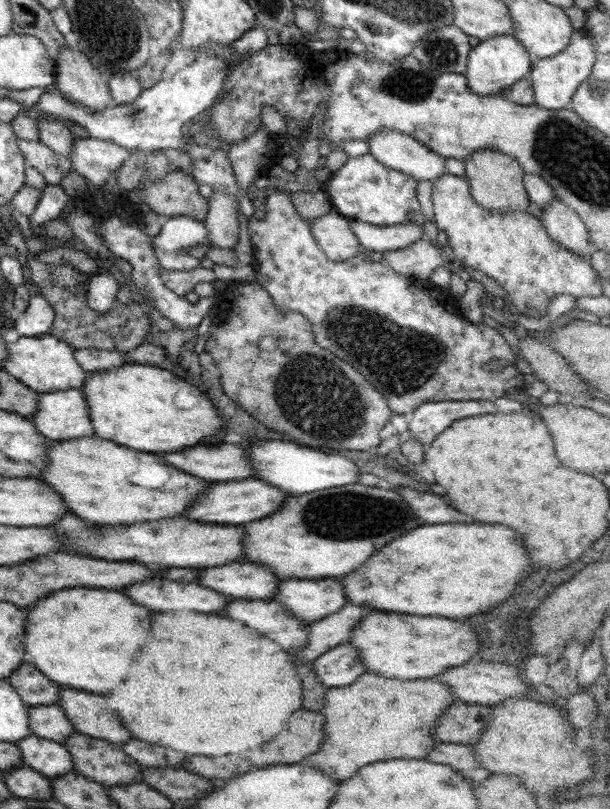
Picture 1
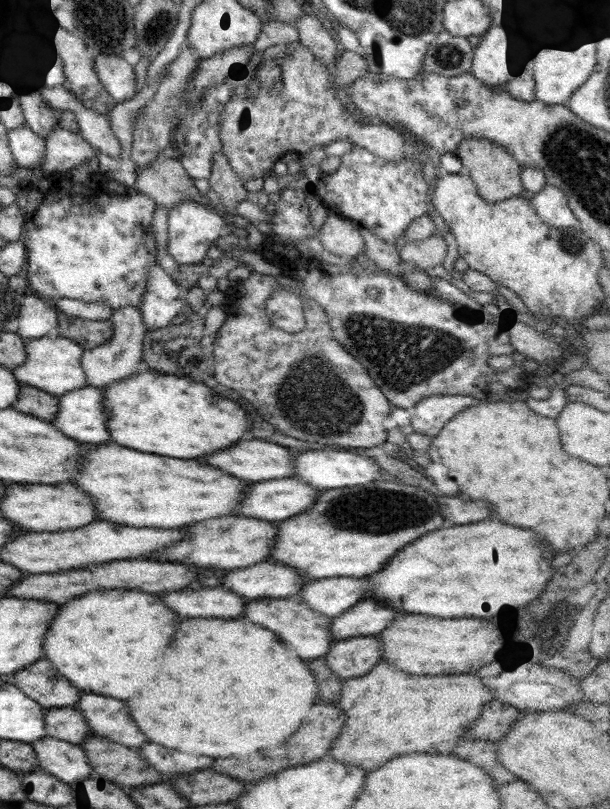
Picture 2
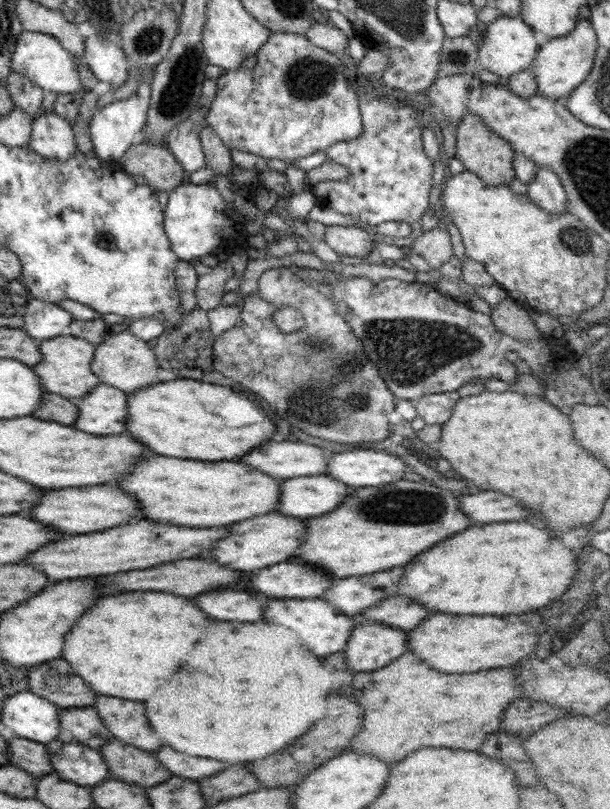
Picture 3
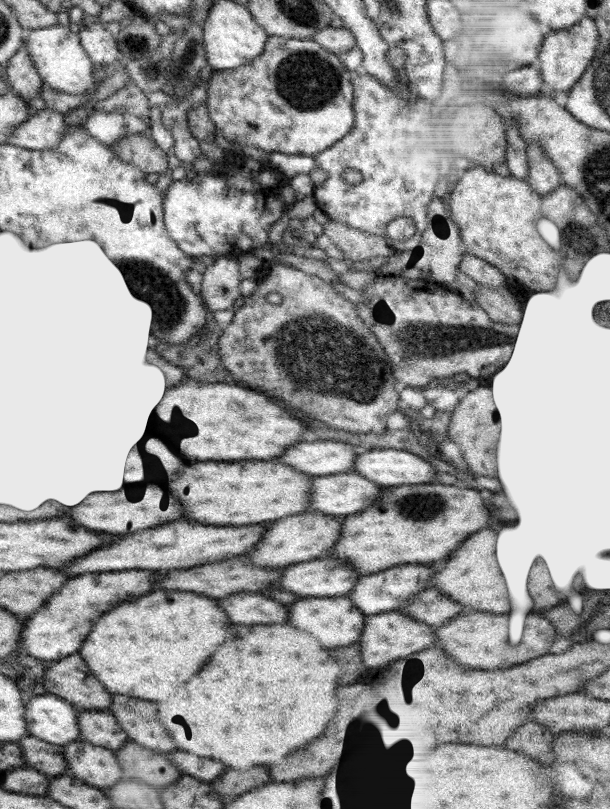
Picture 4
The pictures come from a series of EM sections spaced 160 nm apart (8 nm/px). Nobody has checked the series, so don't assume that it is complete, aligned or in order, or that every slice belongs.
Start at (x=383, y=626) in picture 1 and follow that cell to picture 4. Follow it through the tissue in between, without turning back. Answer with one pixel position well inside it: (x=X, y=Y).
(x=481, y=641)

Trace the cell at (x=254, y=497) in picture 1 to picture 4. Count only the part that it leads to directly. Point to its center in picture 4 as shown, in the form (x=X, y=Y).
(x=343, y=495)

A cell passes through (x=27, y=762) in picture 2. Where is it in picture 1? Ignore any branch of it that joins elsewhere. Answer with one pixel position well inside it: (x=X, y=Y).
(x=4, y=757)

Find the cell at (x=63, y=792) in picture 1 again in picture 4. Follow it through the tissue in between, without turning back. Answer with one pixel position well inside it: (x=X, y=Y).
(x=127, y=795)

